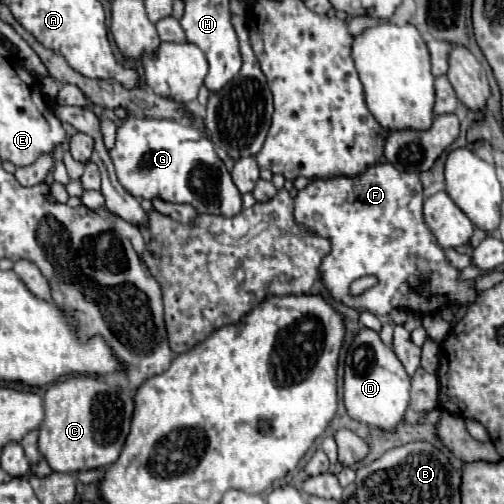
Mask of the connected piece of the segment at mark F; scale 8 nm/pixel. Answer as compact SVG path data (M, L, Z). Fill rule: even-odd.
M387 162L369 166L359 178L339 176L331 180L313 180L313 184L299 190L299 194L295 196L295 220L319 236L331 238L333 250L329 252L329 256L323 258L321 272L329 288L329 294L347 306L353 308L365 306L377 316L385 316L393 308L403 308L409 312L421 310L433 314L449 302L469 304L475 300L477 292L473 290L473 280L461 282L457 278L459 270L447 262L443 248L435 244L423 220L423 186L415 172L401 172ZM367 274L377 276L379 282L373 288L365 290L363 294L353 296L349 292L351 282Z

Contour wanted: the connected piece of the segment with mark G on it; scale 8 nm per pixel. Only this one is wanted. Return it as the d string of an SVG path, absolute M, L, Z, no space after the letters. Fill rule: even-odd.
M129 116L117 128L115 148L109 152L115 164L119 182L135 198L167 198L167 202L191 204L197 212L211 210L205 200L205 192L215 192L217 210L223 216L235 216L241 212L241 192L237 190L231 174L221 158L215 154L209 138L193 132L179 120L147 120Z

